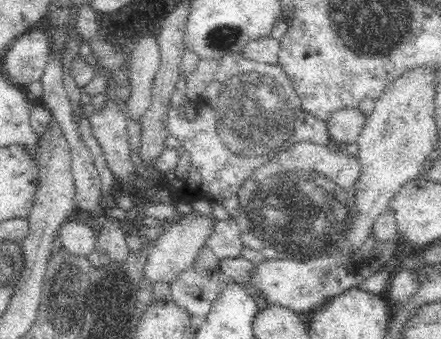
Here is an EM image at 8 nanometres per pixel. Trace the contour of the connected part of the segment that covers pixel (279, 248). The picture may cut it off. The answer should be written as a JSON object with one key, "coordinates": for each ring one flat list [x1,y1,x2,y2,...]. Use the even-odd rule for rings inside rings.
{"coordinates":[[310,141,293,144,281,151,265,166,259,167,236,193,239,199,236,222,245,247,256,249,267,260,305,260,335,254,343,248,343,241,354,222,357,204,355,184,361,177,361,164,355,155,329,150,325,145,315,145]]}

